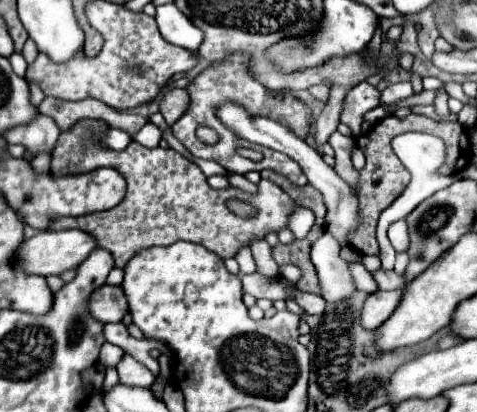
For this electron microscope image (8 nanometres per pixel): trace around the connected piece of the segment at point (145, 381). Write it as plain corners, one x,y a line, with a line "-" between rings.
129,353
123,355
123,359
117,363
119,381
127,385
139,385
139,387
151,387
153,385
153,373
147,371
139,361
135,361

